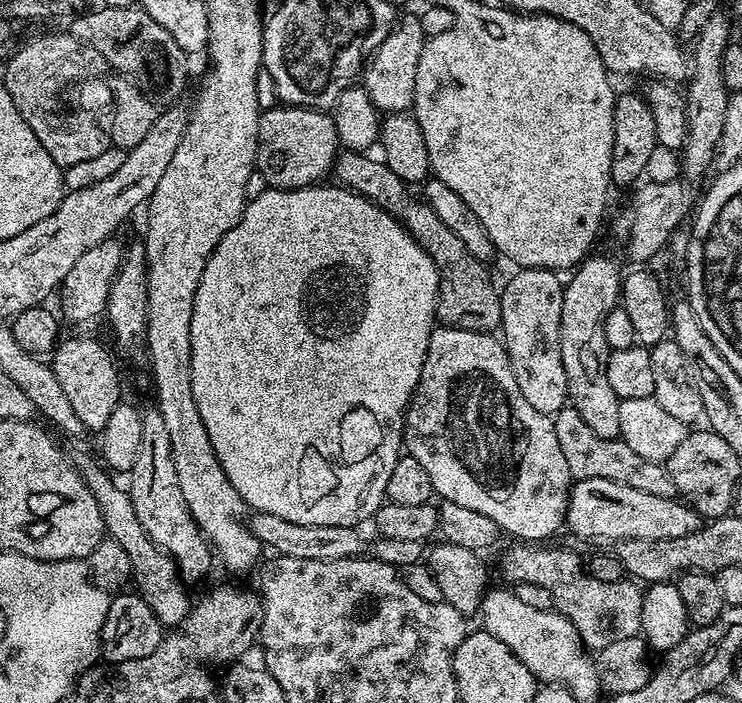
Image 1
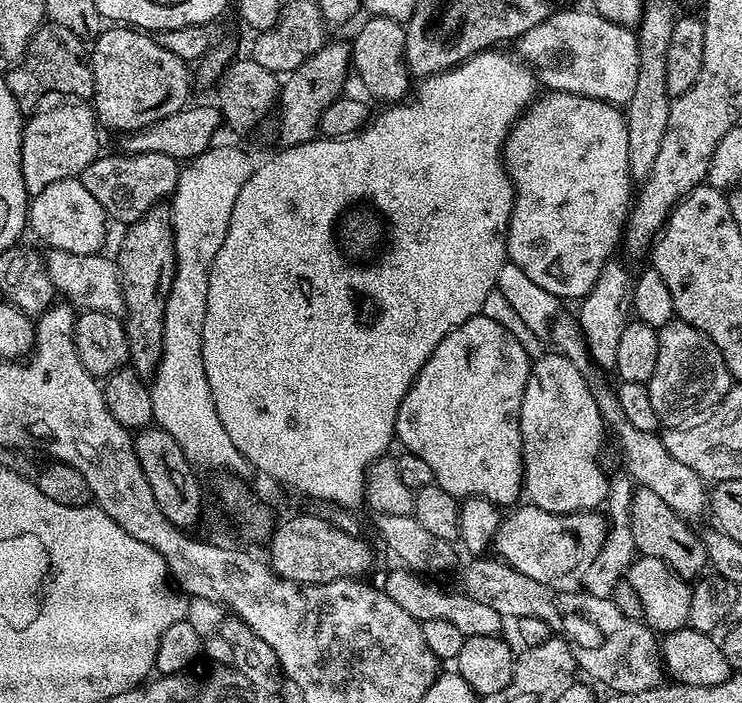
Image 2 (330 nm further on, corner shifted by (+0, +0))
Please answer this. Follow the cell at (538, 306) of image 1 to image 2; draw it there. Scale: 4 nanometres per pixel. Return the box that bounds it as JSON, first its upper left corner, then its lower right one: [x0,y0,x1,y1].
[520,351,610,512]

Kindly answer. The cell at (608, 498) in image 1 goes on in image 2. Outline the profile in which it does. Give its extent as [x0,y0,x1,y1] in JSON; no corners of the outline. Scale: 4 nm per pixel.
[494,506,608,591]

